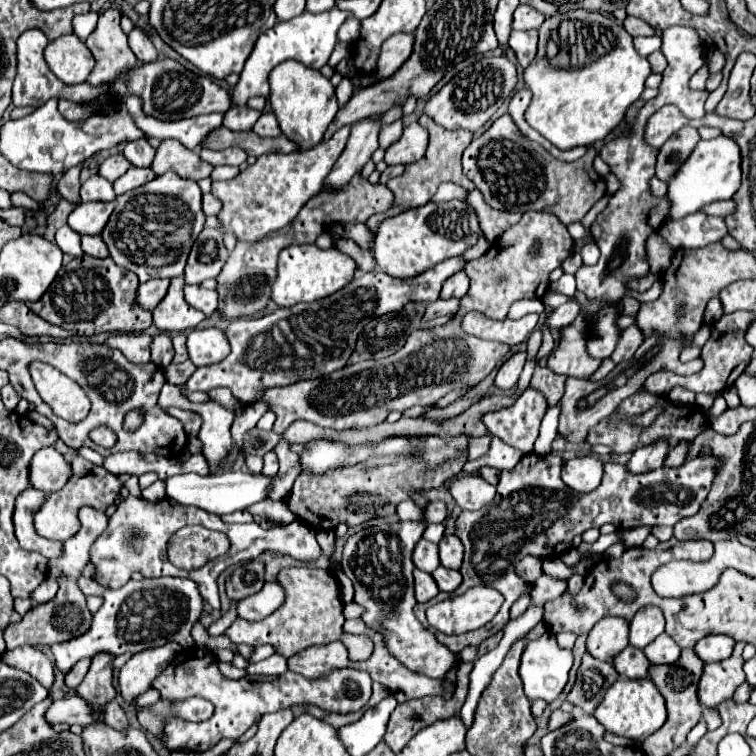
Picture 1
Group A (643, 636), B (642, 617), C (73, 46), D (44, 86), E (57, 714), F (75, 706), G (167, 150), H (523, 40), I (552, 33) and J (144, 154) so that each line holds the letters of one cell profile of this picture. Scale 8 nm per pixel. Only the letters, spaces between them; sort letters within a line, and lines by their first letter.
A B
C
D
E F
G
H
I
J

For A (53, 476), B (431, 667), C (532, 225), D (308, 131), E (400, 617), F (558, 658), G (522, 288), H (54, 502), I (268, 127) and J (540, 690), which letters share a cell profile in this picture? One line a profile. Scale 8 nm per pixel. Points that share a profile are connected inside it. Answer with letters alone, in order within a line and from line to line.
A
B E
C G
D
F J
H
I

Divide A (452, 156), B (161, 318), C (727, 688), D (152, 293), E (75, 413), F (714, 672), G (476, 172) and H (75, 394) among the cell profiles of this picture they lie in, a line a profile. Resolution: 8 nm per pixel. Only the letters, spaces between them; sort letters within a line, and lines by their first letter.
A
B
C F
D
E H
G

